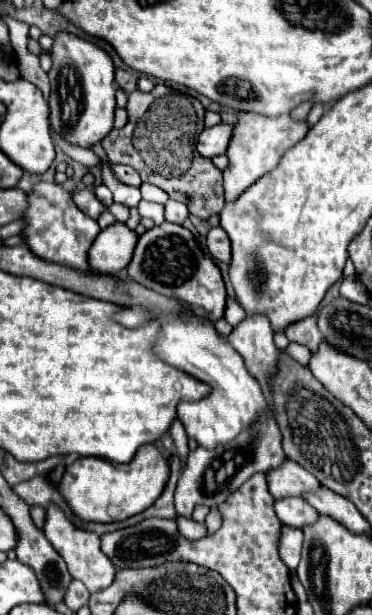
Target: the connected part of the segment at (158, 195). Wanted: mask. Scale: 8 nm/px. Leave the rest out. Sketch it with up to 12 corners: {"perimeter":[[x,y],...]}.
{"perimeter":[[143,184],[143,200],[165,204],[169,194],[153,184]]}

